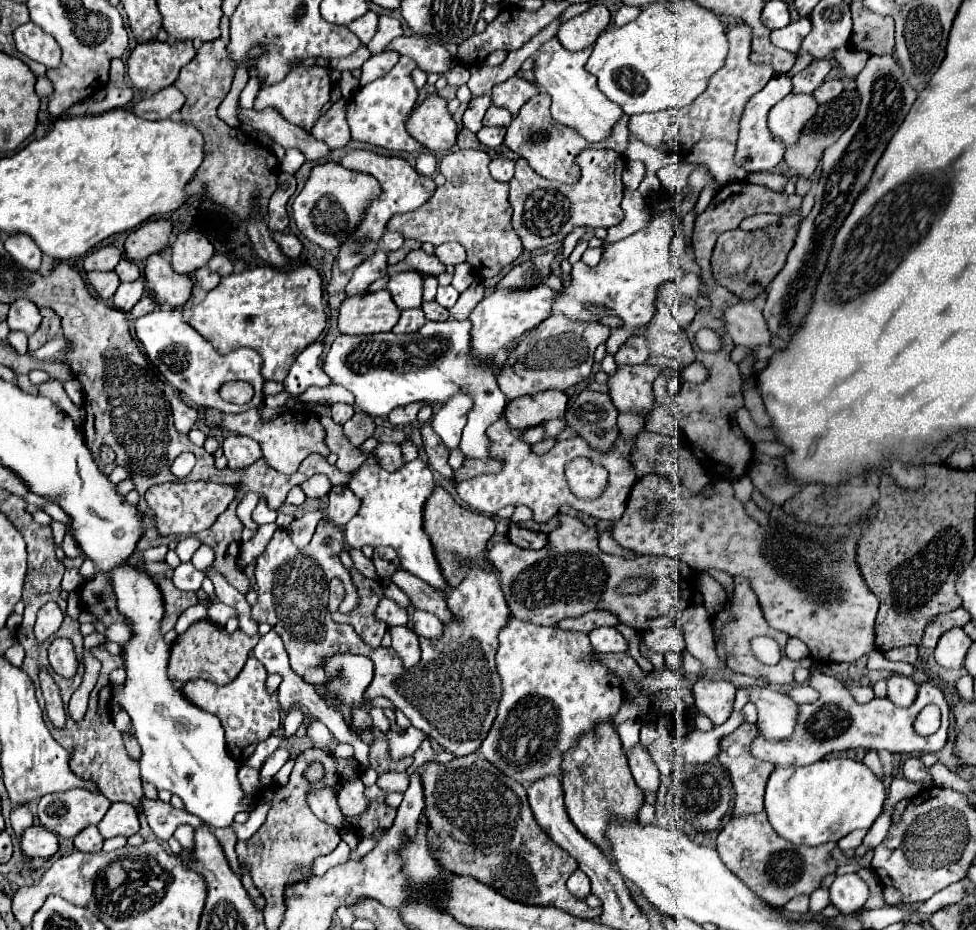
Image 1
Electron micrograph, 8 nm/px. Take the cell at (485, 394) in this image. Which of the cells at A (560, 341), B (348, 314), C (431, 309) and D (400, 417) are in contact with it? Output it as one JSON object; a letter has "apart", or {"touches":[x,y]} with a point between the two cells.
{"A":{"touches":[499,388]},"B":{"touches":[364,334]},"C":{"touches":[436,320]},"D":{"touches":[405,405]}}

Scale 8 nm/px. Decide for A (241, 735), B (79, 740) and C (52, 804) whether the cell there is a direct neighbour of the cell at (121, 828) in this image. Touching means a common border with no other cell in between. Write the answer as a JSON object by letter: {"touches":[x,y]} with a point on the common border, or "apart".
{"A":"apart","B":{"touches":[129,803]},"C":{"touches":[104,814]}}

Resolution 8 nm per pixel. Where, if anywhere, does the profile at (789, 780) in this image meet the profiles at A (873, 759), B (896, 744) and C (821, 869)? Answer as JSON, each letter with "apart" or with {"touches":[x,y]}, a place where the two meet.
{"A":{"touches":[871,771]},"B":{"touches":[799,765]},"C":{"touches":[790,841]}}

